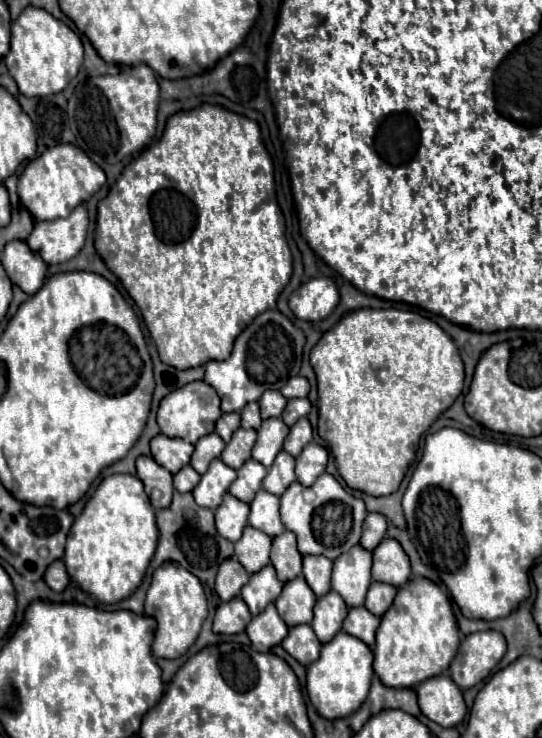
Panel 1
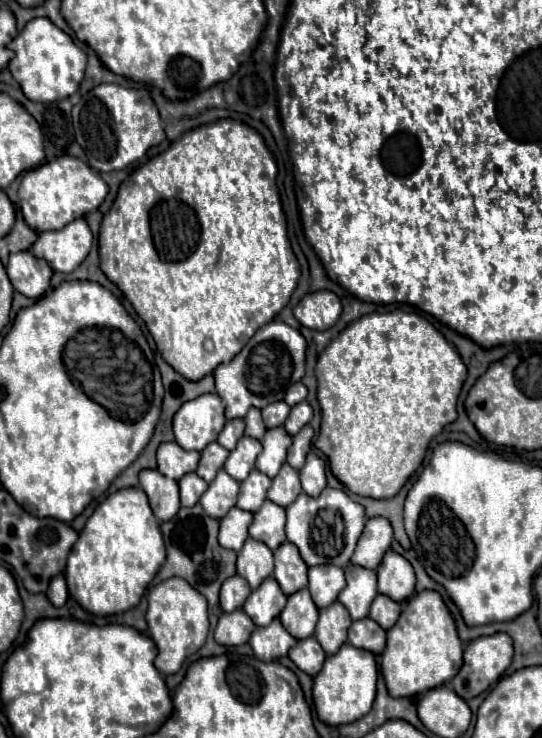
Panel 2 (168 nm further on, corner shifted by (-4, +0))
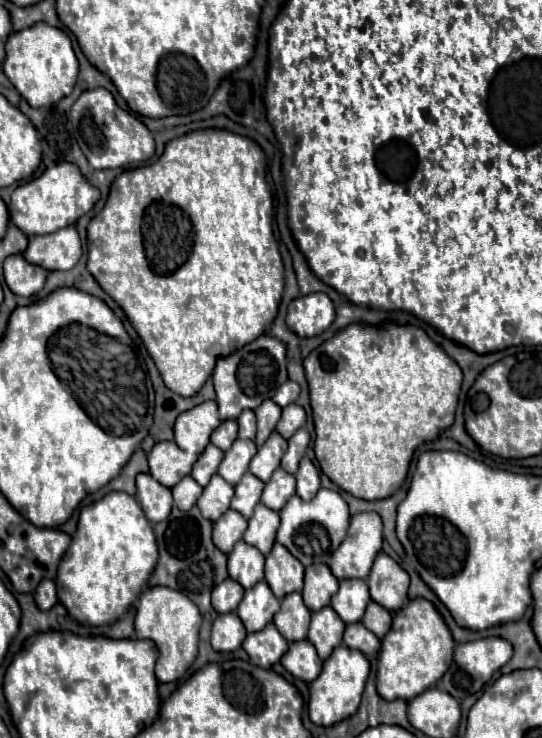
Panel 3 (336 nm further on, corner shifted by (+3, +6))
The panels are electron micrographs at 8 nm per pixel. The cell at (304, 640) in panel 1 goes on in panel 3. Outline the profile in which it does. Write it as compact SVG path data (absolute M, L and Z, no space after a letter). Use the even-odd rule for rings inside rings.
M296 641L290 643L288 653L280 661L288 673L292 673L296 679L302 679L306 683L314 681L318 673L322 671L322 659L318 657L314 645L310 641Z

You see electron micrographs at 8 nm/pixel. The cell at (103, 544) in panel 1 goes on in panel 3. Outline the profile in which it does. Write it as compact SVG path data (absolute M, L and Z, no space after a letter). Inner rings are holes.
M112 491L80 513L78 531L58 567L58 601L78 623L112 625L138 599L156 563L158 547L152 523L132 495Z

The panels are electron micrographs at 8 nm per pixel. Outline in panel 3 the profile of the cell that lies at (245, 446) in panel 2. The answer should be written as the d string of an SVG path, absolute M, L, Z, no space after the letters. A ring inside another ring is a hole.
M236 439L234 445L224 453L224 461L220 463L218 473L230 485L238 485L238 481L242 479L242 475L248 471L248 465L250 465L250 461L252 461L254 455L256 455L254 441Z

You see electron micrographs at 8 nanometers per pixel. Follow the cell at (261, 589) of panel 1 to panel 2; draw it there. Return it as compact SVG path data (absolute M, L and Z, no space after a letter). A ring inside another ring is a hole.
M273 577L265 579L255 591L251 591L249 599L243 605L243 611L253 619L257 625L269 625L285 607L285 593L277 587Z

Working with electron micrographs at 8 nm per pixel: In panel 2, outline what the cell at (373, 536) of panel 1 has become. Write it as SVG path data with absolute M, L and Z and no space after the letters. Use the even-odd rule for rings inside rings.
M367 519L357 549L353 553L355 557L351 557L351 563L367 569L377 569L385 551L391 547L391 541L393 527L389 527L387 519Z

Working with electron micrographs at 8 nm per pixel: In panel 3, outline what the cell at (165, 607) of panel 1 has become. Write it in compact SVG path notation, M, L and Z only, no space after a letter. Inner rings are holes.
M152 587L140 595L134 629L138 639L152 639L158 647L160 657L156 661L156 677L160 683L178 681L188 671L198 653L200 623L202 617L198 607L184 593L166 587Z

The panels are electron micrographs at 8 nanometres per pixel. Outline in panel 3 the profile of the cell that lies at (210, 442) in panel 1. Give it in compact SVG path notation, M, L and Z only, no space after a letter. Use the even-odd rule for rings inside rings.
M210 443L206 447L206 451L198 457L198 461L196 461L196 465L194 465L192 473L190 473L194 477L194 481L198 481L198 485L206 487L210 477L218 471L218 465L222 463L222 457L224 457L224 453L216 445Z

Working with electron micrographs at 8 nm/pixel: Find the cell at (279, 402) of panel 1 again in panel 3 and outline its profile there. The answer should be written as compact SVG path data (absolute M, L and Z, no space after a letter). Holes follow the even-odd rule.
M270 399L270 401L264 401L254 413L256 413L256 417L258 417L258 433L256 433L254 443L260 447L260 445L270 437L270 433L274 431L282 409L280 409L278 405L274 405L274 401Z

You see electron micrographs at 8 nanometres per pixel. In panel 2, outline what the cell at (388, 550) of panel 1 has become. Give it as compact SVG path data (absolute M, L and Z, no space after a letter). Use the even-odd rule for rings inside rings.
M389 549L385 553L385 559L381 561L381 567L377 569L379 577L379 593L389 595L395 601L405 601L409 595L415 593L415 573L411 563Z

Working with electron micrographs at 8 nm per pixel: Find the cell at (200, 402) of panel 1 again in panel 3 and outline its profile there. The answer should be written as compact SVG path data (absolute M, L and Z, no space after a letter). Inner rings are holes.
M206 401L176 419L176 445L188 453L200 455L210 443L212 431L220 425L216 401Z

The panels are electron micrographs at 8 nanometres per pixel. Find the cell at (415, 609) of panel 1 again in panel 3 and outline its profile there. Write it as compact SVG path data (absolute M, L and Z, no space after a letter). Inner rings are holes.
M426 599L408 601L406 607L394 613L392 627L382 639L376 675L376 687L380 697L386 701L394 699L410 701L418 693L434 687L452 661L454 645L456 643L452 639L450 629L446 627L444 619L430 601Z

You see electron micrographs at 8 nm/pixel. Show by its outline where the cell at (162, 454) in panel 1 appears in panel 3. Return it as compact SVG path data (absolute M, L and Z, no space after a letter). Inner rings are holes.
M160 441L148 453L150 475L172 489L182 477L190 475L196 459L196 455L178 449L174 441Z

